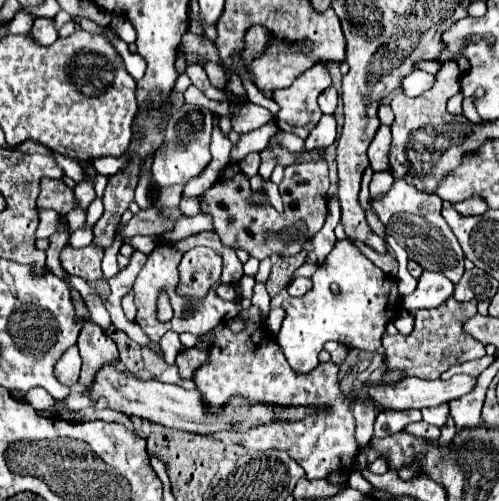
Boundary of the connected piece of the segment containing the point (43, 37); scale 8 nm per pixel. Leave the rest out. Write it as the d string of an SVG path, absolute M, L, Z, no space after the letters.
M41 17L41 19L35 19L33 29L29 31L29 35L31 35L37 43L41 43L41 45L51 45L53 41L57 41L59 31L57 31L57 27L55 27L53 17Z

